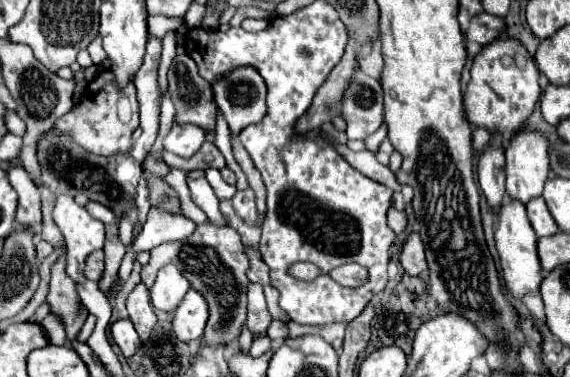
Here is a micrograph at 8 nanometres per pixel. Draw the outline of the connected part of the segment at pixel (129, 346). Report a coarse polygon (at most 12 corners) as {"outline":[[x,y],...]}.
{"outline":[[130,319],[116,321],[110,331],[126,359],[142,347]]}

